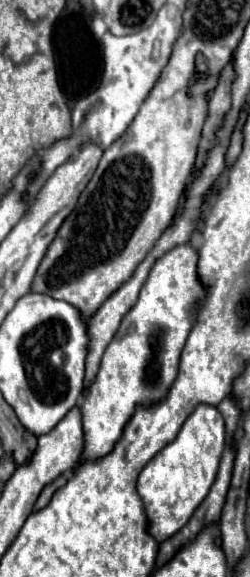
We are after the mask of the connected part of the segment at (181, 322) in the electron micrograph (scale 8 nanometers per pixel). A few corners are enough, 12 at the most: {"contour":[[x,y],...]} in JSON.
{"contour":[[197,251],[155,261],[83,397],[81,461],[177,377]]}

